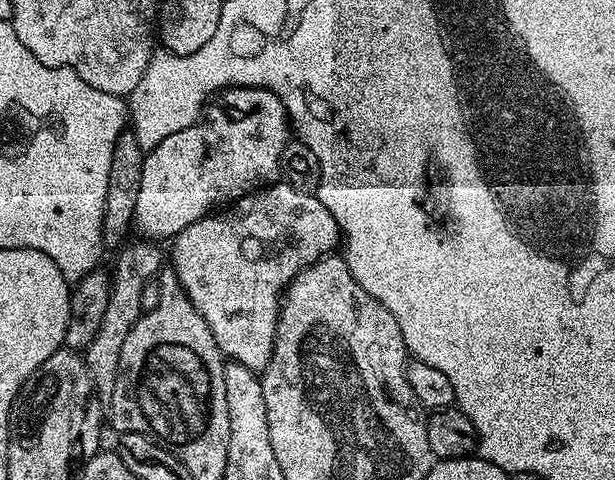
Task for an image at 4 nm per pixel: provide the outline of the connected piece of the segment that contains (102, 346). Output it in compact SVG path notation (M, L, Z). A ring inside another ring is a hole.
M151 240L132 241L124 245L118 251L119 263L113 269L111 279L111 295L109 304L105 308L105 316L99 325L99 331L93 336L93 340L87 345L85 361L87 371L91 377L91 385L94 393L103 397L103 400L110 399L115 391L115 382L119 379L119 361L121 360L121 348L125 344L125 336L137 324L139 315L143 313L141 308L141 292L147 282L152 281L160 273L165 262L165 250L162 245ZM163 262L163 264L162 264ZM160 265L160 266L159 266Z

